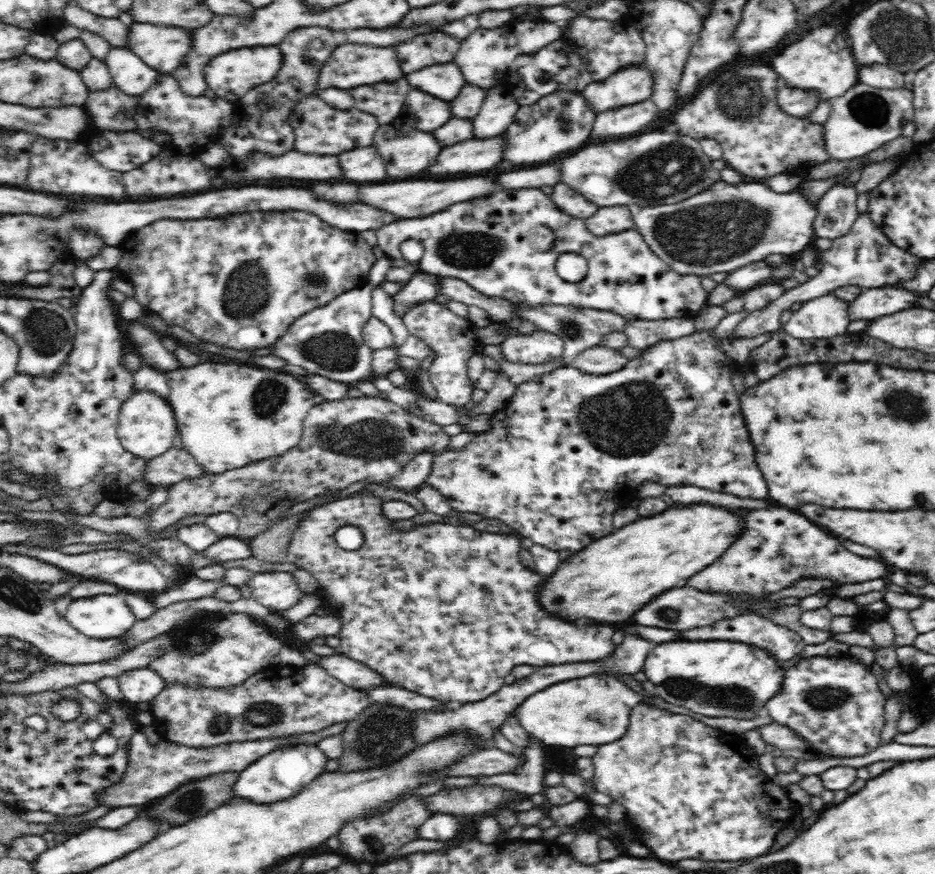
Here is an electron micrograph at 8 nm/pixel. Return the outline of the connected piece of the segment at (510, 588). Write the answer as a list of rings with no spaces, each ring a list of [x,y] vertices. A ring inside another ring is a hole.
[[[353,494],[350,497],[334,502],[325,503],[300,515],[298,526],[292,534],[289,547],[287,548],[287,562],[297,564],[305,571],[308,571],[314,578],[318,579],[322,588],[316,594],[324,598],[324,606],[330,608],[333,615],[342,621],[340,645],[337,650],[372,670],[379,672],[393,686],[405,688],[411,692],[417,692],[422,696],[435,698],[440,702],[452,702],[453,704],[466,704],[481,701],[487,696],[498,692],[504,686],[504,677],[510,674],[514,666],[528,664],[533,667],[556,666],[566,663],[597,663],[609,659],[615,651],[616,644],[612,641],[614,630],[606,626],[584,626],[578,628],[574,622],[564,622],[560,618],[550,616],[538,605],[538,584],[544,580],[527,570],[520,563],[520,551],[527,547],[528,541],[521,534],[514,532],[490,533],[478,531],[474,526],[459,525],[453,526],[448,523],[428,523],[418,525],[409,532],[397,532],[390,528],[390,519],[382,513],[382,500],[371,495]],[[343,526],[356,526],[364,535],[364,544],[358,550],[344,550],[334,540],[336,530]]]

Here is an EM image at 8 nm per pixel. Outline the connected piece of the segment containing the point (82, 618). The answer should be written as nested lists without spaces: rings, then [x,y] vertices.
[[[122,594],[74,599],[64,617],[79,633],[98,640],[124,636],[137,620]]]

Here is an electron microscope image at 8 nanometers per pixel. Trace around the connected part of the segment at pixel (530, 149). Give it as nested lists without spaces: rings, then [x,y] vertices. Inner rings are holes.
[[[564,88],[540,98],[535,104],[521,106],[515,121],[503,133],[506,140],[504,160],[512,166],[526,166],[574,150],[588,142],[597,114],[581,92]]]

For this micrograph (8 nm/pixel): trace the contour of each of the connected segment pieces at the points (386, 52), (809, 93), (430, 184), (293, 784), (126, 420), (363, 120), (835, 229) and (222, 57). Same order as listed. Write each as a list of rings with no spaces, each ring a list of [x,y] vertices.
[[[344,44],[344,46],[338,46],[320,68],[318,84],[336,86],[336,88],[352,88],[354,84],[364,86],[364,84],[376,84],[376,82],[390,82],[390,80],[396,80],[398,76],[402,76],[402,70],[398,66],[394,48]]]
[[[782,85],[778,92],[778,103],[781,109],[796,118],[806,117],[822,102],[820,95],[813,90],[794,88]]]
[[[464,178],[464,180],[446,180],[446,182],[436,182],[436,180],[404,180],[404,182],[394,182],[394,184],[378,184],[378,186],[362,186],[360,190],[360,200],[364,204],[370,204],[370,206],[376,206],[380,210],[386,210],[386,212],[392,212],[399,218],[422,218],[426,215],[434,214],[438,211],[444,210],[446,206],[454,204],[454,202],[466,202],[466,200],[472,200],[472,198],[478,198],[482,194],[490,194],[490,192],[496,192],[500,190],[500,186],[496,184],[496,178],[494,178],[494,184],[490,180],[484,180],[484,178]]]
[[[317,745],[281,747],[261,756],[239,774],[238,782],[233,784],[235,796],[260,805],[287,800],[296,796],[307,785],[310,785],[310,782],[324,774],[329,759]]]
[[[135,391],[122,403],[117,418],[117,438],[124,450],[147,461],[170,450],[177,436],[177,425],[169,401],[150,391]]]
[[[318,92],[296,100],[296,104],[290,106],[286,121],[294,131],[296,144],[294,144],[293,150],[302,152],[302,154],[322,154],[322,156],[324,154],[342,154],[346,150],[372,146],[374,134],[378,130],[378,121],[375,116],[354,108],[335,109],[324,102]]]
[[[854,186],[830,187],[816,205],[813,229],[816,237],[835,239],[844,236],[857,219]]]
[[[268,46],[268,48],[240,48],[240,50],[232,50],[226,54],[218,54],[212,58],[203,72],[203,78],[216,96],[226,101],[230,100],[235,103],[237,98],[244,96],[250,92],[255,86],[270,82],[274,76],[278,74],[282,64],[282,54],[276,46]]]

